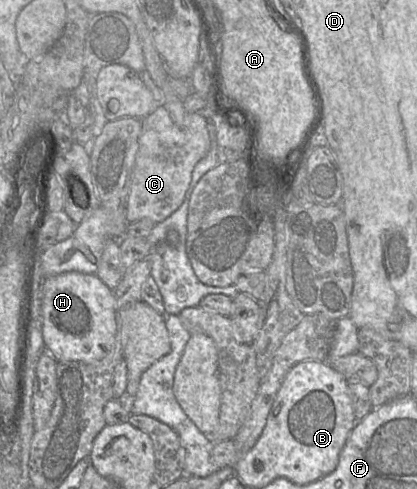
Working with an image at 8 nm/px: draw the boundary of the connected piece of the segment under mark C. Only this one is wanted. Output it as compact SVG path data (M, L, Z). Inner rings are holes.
M157 106L140 119L142 129L139 148L135 157L127 203L127 218L130 223L151 221L155 224L165 221L190 197L192 172L196 164L208 152L209 125L201 115L186 111L188 127L176 125L171 115L162 106Z

